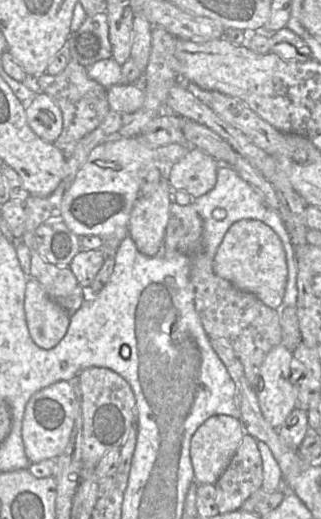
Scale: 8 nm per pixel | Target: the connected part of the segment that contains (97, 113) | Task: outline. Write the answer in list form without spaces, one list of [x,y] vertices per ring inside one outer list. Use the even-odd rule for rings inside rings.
[[[70,59],[65,69],[57,75],[42,74],[28,76],[23,83],[35,93],[49,95],[62,112],[63,127],[59,137],[53,144],[68,159],[77,143],[87,134],[96,129],[109,113],[107,91],[98,82],[88,76],[87,68],[74,59]]]

